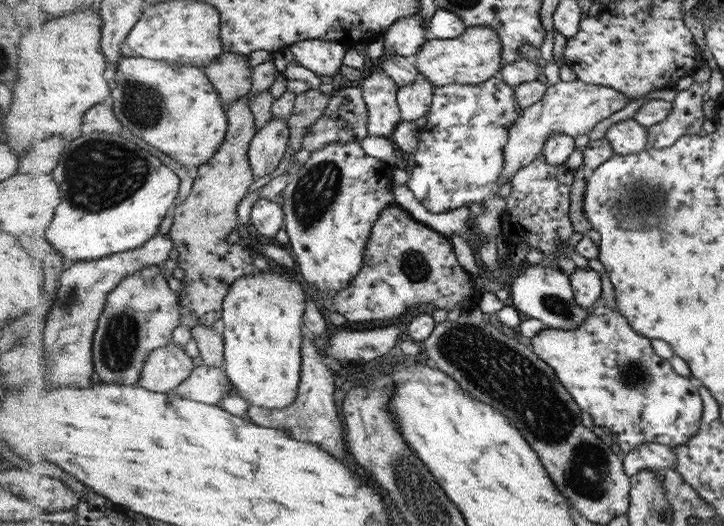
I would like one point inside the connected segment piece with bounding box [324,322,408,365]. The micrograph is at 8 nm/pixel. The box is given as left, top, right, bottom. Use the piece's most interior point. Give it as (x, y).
(347, 346)

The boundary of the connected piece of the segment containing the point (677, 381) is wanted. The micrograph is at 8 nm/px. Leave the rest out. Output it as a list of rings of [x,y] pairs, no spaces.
[[[597,305],[584,321],[584,326],[576,329],[550,327],[530,339],[535,353],[551,365],[564,388],[575,397],[576,404],[590,414],[595,428],[599,431],[608,428],[616,435],[614,443],[622,454],[629,453],[630,449],[644,442],[673,448],[695,440],[703,418],[703,399],[698,394],[698,386],[694,386],[690,378],[676,374],[666,358],[656,356],[650,350],[648,337],[638,332],[616,309]]]

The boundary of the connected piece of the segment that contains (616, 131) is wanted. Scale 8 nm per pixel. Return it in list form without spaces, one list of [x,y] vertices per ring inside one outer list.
[[[633,118],[610,125],[605,138],[616,155],[634,154],[648,148],[647,127]]]

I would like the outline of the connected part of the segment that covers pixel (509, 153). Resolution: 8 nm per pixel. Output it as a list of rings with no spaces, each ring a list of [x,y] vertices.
[[[578,78],[576,81],[560,80],[556,84],[547,85],[544,96],[520,112],[518,122],[510,130],[510,139],[503,149],[504,169],[500,174],[500,186],[506,190],[516,171],[534,162],[536,156],[542,153],[542,148],[552,134],[560,132],[574,139],[582,134],[588,135],[598,122],[622,110],[630,100],[630,96],[608,85],[588,84]]]

